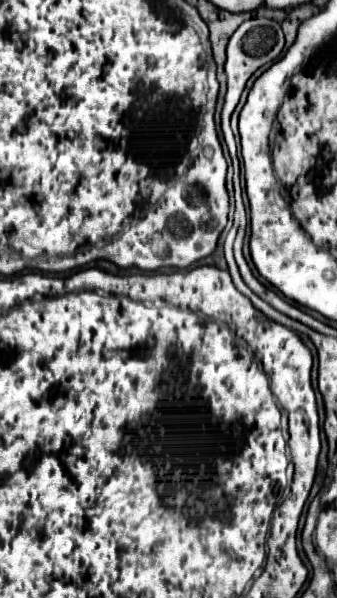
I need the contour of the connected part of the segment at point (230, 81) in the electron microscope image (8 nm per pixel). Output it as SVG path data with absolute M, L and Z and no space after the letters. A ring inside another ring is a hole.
M252 18L244 24L240 24L240 28L232 34L230 42L228 42L226 48L226 76L227 76L227 92L224 100L224 108L221 113L221 131L224 141L228 147L229 155L232 160L233 166L233 186L234 186L234 198L235 198L235 212L233 225L238 230L238 225L243 221L248 220L247 212L243 203L242 188L240 184L240 161L237 154L237 144L234 138L233 131L231 129L230 120L238 100L240 100L240 94L248 82L248 78L264 64L268 62L274 62L280 52L284 48L284 34L282 34L282 28L278 26L276 20L268 20L268 18Z

